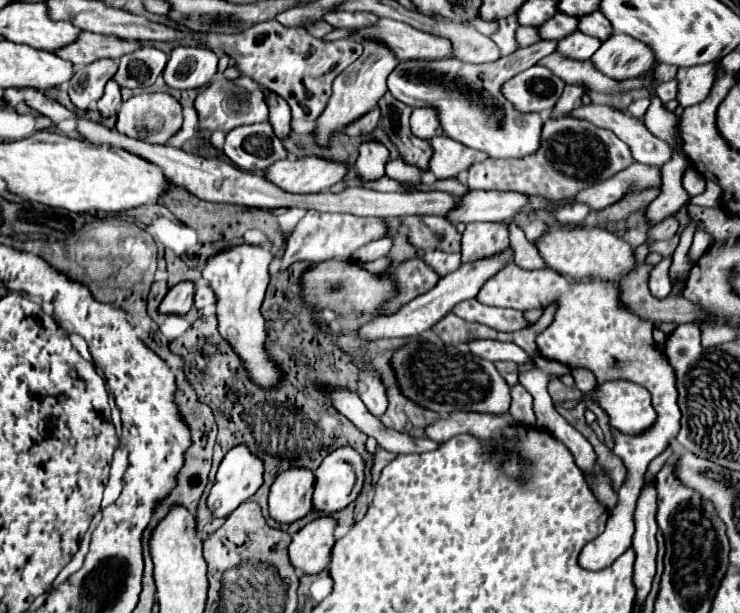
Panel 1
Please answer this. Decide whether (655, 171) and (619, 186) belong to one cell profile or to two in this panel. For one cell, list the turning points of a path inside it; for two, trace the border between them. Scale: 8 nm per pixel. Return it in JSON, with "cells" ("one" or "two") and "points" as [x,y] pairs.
{"cells":"one","points":[[637,176]]}

